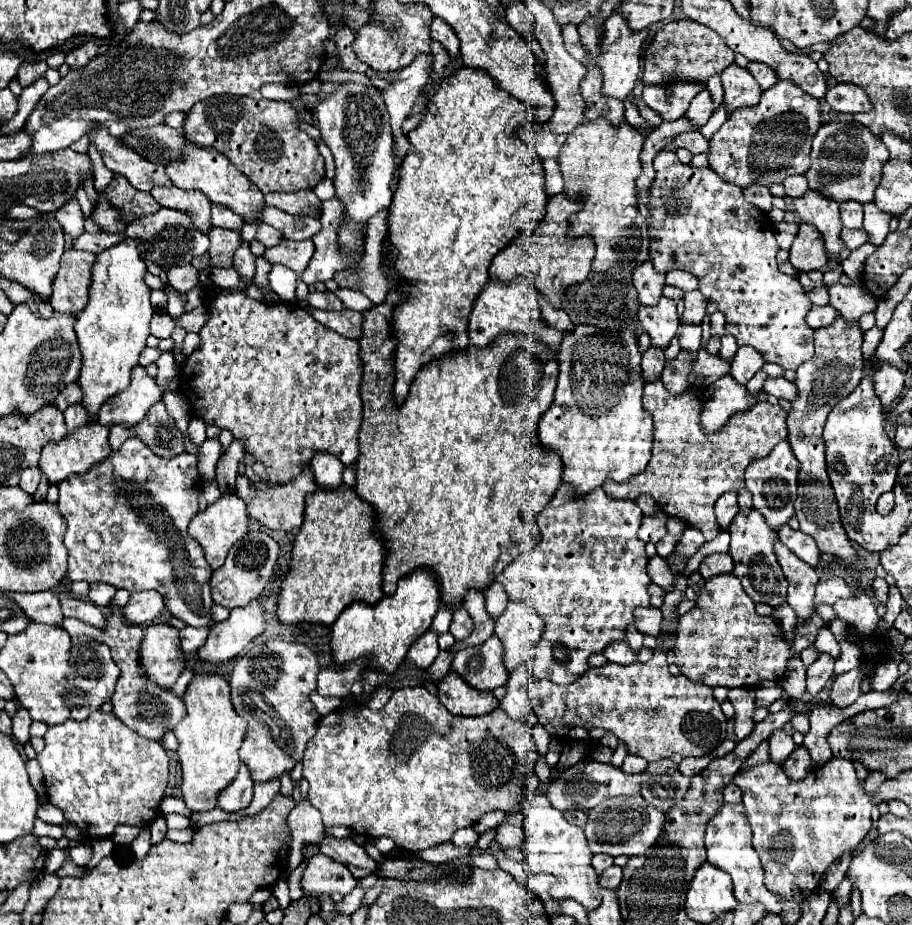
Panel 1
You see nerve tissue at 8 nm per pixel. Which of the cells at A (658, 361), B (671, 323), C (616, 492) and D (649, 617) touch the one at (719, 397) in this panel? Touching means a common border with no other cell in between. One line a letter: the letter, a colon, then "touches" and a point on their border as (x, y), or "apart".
A: apart
B: apart
C: touches (726, 419)
D: apart

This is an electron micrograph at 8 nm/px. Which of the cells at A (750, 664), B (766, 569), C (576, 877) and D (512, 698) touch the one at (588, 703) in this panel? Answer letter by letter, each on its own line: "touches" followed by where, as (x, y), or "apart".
A: touches (696, 681)
B: apart
C: apart
D: touches (528, 700)

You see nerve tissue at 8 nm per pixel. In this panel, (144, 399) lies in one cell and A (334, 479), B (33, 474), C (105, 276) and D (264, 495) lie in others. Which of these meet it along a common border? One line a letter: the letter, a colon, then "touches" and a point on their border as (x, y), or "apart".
A: apart
B: apart
C: touches (117, 392)
D: apart

